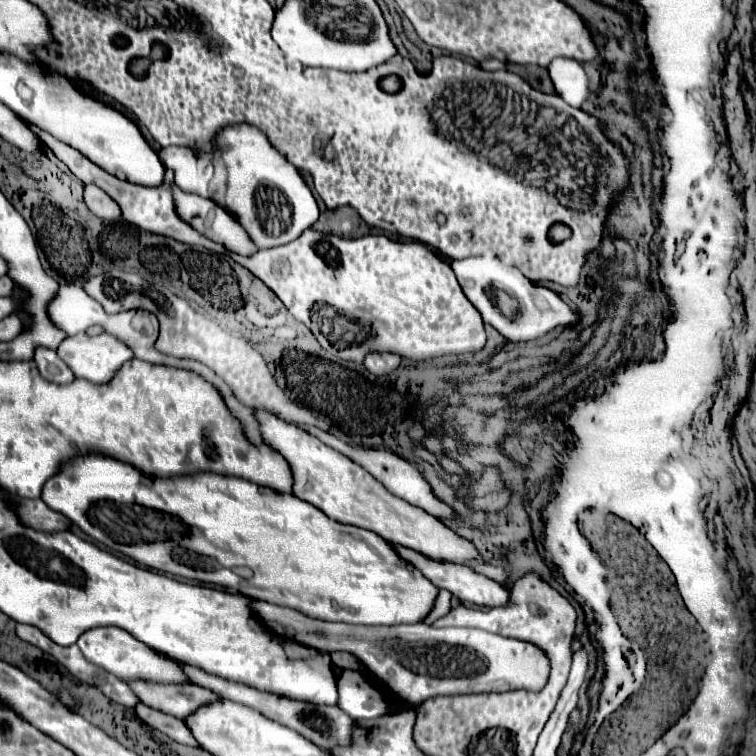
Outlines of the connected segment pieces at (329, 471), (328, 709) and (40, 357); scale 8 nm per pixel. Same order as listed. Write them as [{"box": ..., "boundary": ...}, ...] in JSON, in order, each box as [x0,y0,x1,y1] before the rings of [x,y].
[{"box":[255,411,485,563],"boundary":[[[255,411],[255,417],[259,421],[261,441],[269,449],[277,451],[287,461],[287,465],[291,465],[295,497],[315,505],[327,517],[339,523],[369,529],[389,543],[399,543],[423,555],[455,563],[485,563],[469,541],[455,535],[431,513],[391,495],[369,471],[363,471],[363,467],[357,465],[353,459],[331,449],[329,445],[305,433],[297,425],[285,423],[267,411]]]},{"box":[179,661,353,747],"boundary":[[[179,661],[179,665],[183,665],[183,673],[187,673],[187,677],[191,677],[191,681],[201,683],[201,687],[205,687],[213,693],[219,693],[219,697],[225,697],[225,699],[231,699],[235,703],[247,705],[251,709],[257,709],[265,717],[271,717],[273,721],[279,721],[281,725],[285,725],[289,729],[295,729],[297,733],[301,733],[303,737],[307,737],[311,743],[315,743],[319,747],[333,747],[333,745],[349,743],[349,729],[351,729],[353,721],[337,705],[311,705],[311,703],[305,703],[305,701],[279,697],[275,693],[263,693],[263,691],[251,689],[249,685],[243,685],[243,683],[227,681],[227,679],[221,679],[221,677],[211,677],[211,673],[203,673],[203,669],[199,669],[195,665],[187,665],[183,661]]]},{"box":[35,347,75,385],"boundary":[[[37,347],[35,351],[35,363],[39,367],[39,373],[47,379],[47,381],[55,381],[59,385],[67,385],[69,381],[75,379],[73,371],[59,359],[57,353],[53,353],[51,349],[45,347]]]}]

